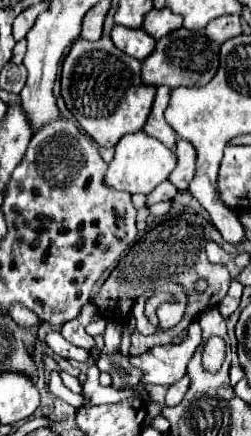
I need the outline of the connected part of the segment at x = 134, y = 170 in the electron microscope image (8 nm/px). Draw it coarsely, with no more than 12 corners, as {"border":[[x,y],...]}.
{"border":[[145,131],[121,137],[105,183],[149,195],[177,155]]}

